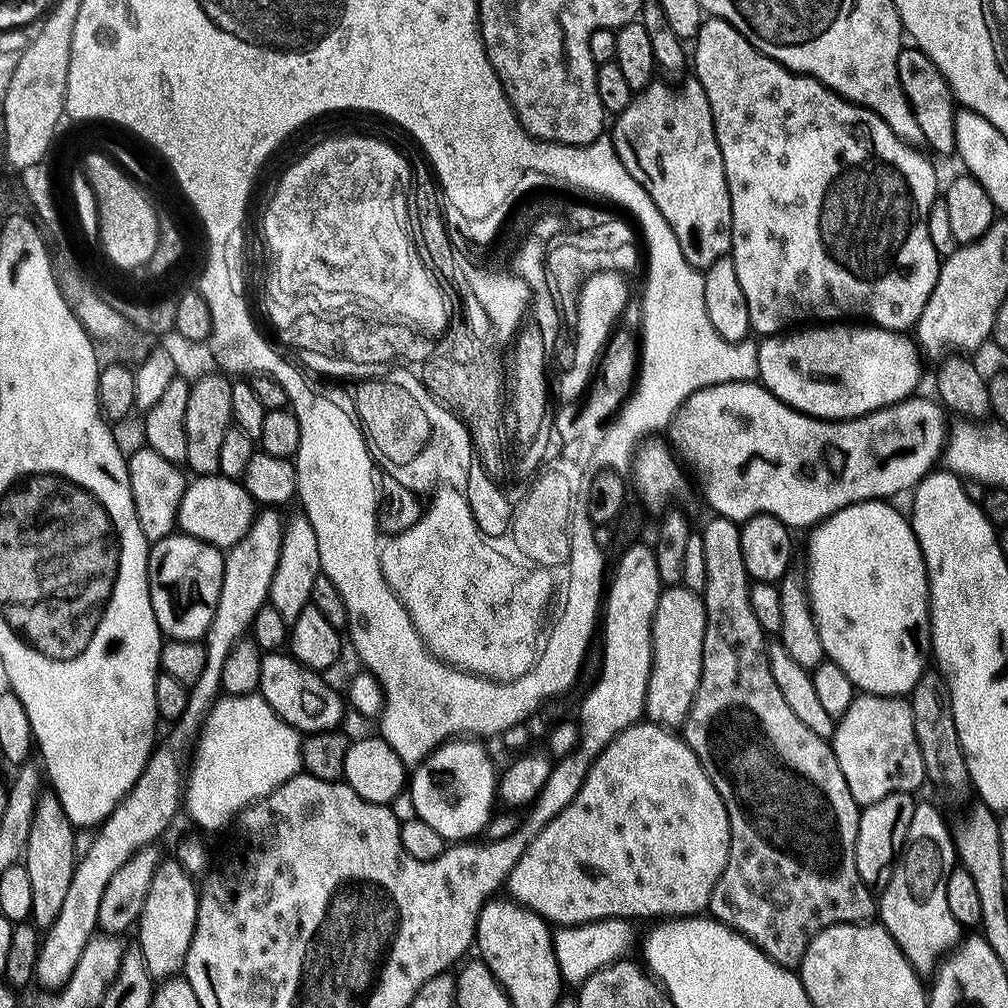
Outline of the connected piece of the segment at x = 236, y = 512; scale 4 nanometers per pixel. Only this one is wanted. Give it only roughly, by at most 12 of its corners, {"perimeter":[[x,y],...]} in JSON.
{"perimeter":[[219,474],[185,485],[185,535],[227,550],[255,520],[255,501]]}

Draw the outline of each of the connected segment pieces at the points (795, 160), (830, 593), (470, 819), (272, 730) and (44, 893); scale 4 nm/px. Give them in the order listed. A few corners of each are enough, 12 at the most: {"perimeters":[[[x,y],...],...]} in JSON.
{"perimeters":[[[705,17],[752,332],[915,326],[935,166]],[[863,500],[808,540],[808,597],[861,693],[930,664],[909,517]],[[453,738],[411,773],[417,817],[445,842],[479,837],[498,768]],[[258,694],[204,715],[182,808],[216,832],[301,771]],[[43,791],[22,857],[30,920],[48,929],[78,858],[75,825]]]}

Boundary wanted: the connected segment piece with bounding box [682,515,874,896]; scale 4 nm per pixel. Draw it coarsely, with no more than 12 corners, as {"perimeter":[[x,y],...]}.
{"perimeter":[[713,515],[684,741],[730,822],[715,896],[873,896],[861,805],[786,706]]}

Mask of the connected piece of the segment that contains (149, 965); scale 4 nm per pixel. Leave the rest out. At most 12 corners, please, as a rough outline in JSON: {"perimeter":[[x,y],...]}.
{"perimeter":[[161,859],[138,921],[153,981],[186,962],[198,884],[179,859]]}

